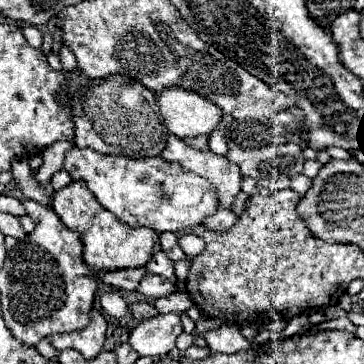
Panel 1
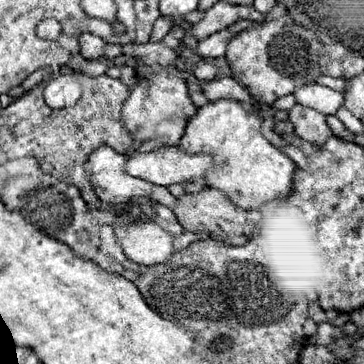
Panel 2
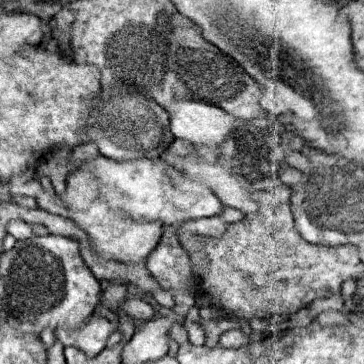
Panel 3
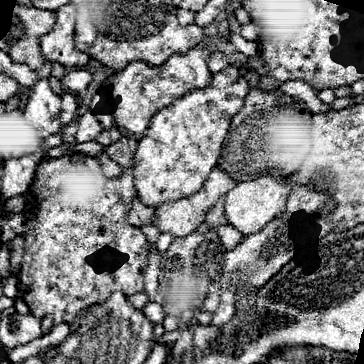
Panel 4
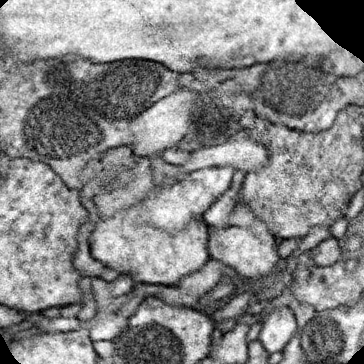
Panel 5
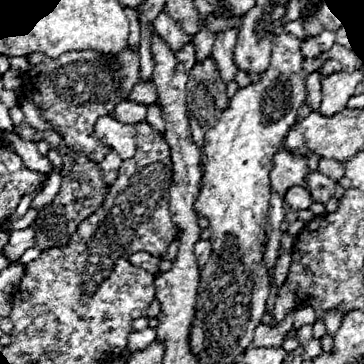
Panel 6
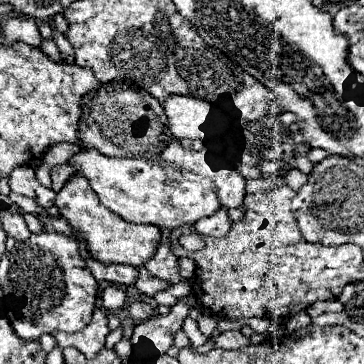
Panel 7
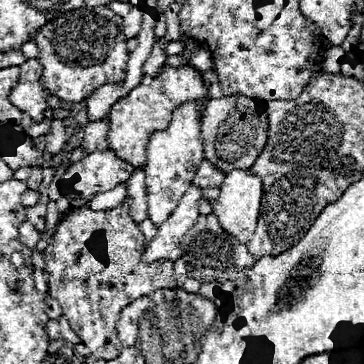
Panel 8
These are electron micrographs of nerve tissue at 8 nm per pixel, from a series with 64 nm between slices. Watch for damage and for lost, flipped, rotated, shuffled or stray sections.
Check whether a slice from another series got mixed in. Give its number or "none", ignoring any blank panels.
6

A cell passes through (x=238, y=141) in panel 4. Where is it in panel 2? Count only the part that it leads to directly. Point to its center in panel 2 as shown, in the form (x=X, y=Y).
(x=208, y=209)

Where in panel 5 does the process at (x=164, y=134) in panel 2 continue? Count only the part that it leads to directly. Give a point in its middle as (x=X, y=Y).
(x=219, y=215)

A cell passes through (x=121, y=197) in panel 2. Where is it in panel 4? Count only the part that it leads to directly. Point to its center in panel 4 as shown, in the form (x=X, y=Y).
(x=176, y=219)

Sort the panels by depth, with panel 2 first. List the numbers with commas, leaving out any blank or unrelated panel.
2, 5, 8, 3, 7, 1, 4

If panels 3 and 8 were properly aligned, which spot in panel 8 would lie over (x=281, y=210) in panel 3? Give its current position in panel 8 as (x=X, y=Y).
(x=155, y=281)

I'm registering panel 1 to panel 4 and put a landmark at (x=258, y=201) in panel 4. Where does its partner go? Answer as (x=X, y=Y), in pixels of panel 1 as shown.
(x=178, y=104)

